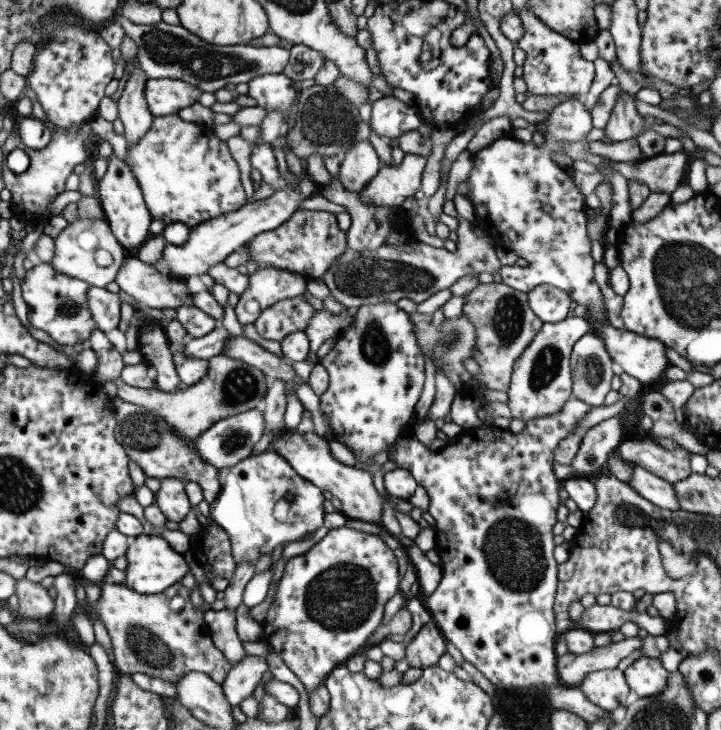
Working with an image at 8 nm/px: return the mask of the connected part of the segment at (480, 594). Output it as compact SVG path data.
M570 397L561 411L557 415L542 417L541 419L532 419L525 421L525 427L519 434L512 434L508 430L500 430L492 425L488 428L471 427L465 431L450 444L445 444L443 448L437 451L430 451L421 442L418 442L415 437L408 436L393 442L388 446L388 460L395 463L396 468L408 471L411 477L415 479L417 485L423 486L429 498L427 510L424 513L430 522L435 533L435 545L433 550L439 556L439 565L442 568L442 577L438 582L435 590L426 598L425 605L432 621L436 623L440 633L444 636L447 642L451 642L461 653L464 660L473 665L487 680L491 681L496 687L508 688L514 687L535 687L558 684L559 679L556 676L556 654L554 645L557 637L555 632L555 621L553 616L553 602L557 586L557 563L553 559L553 544L552 528L557 522L556 510L559 507L561 499L558 496L558 491L561 488L561 481L557 480L551 471L551 462L553 450L555 446L563 438L570 434L575 434L573 426L577 419L581 419L590 409L588 405L581 403L574 397Z

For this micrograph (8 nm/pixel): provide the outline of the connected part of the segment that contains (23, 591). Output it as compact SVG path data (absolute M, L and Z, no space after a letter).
M15 578L15 596L18 602L15 620L38 620L55 610L54 600L47 595L46 589L26 578Z

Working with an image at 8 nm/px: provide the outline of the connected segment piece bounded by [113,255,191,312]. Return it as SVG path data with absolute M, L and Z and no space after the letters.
M127 255L113 281L145 307L165 312L167 308L191 305L191 293L183 280L161 275L153 265L141 262L137 256Z

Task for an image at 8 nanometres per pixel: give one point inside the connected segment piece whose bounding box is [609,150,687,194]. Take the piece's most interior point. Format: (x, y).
(661, 173)

